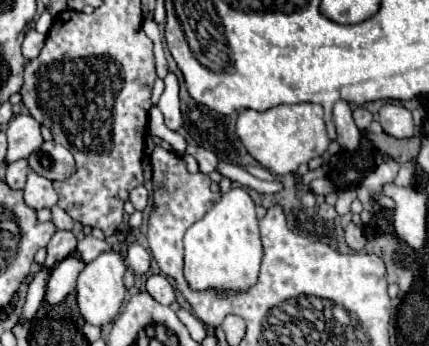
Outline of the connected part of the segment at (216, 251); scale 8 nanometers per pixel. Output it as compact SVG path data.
M238 186L222 194L220 202L214 204L202 220L188 228L184 236L184 250L184 276L194 290L246 290L252 286L260 270L262 242L250 194Z

